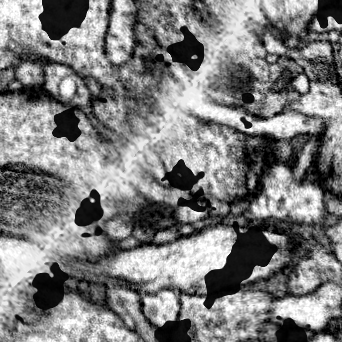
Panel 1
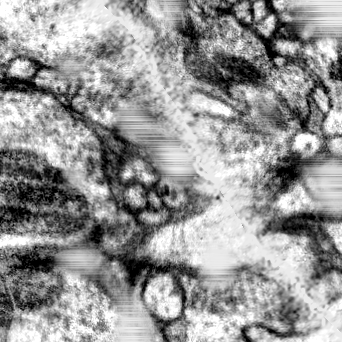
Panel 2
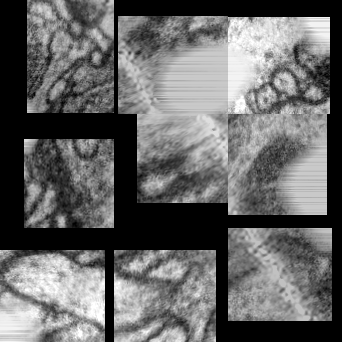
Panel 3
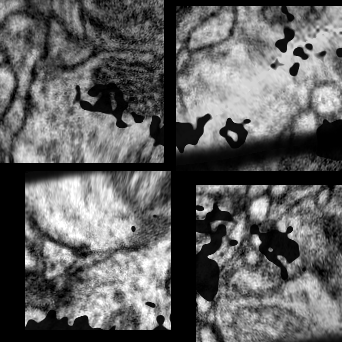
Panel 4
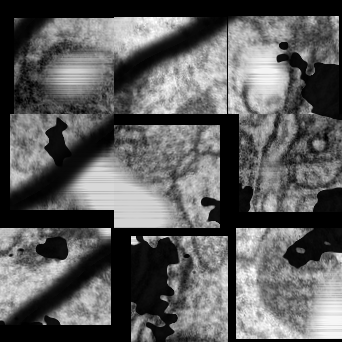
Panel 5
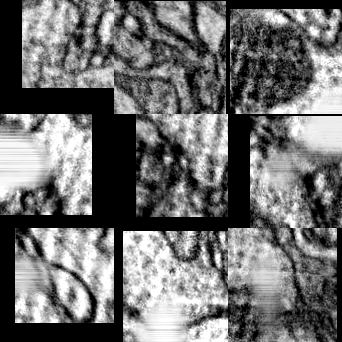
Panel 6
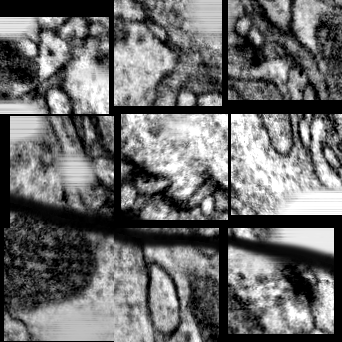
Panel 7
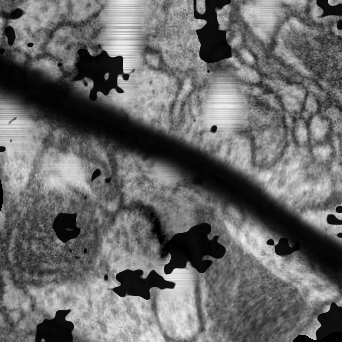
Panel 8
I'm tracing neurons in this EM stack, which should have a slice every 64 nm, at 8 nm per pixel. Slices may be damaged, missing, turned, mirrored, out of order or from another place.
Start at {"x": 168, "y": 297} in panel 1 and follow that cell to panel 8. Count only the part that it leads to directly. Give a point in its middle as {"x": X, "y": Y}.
{"x": 175, "y": 309}

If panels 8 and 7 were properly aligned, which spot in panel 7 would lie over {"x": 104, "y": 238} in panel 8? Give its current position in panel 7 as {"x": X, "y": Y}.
{"x": 103, "y": 250}

